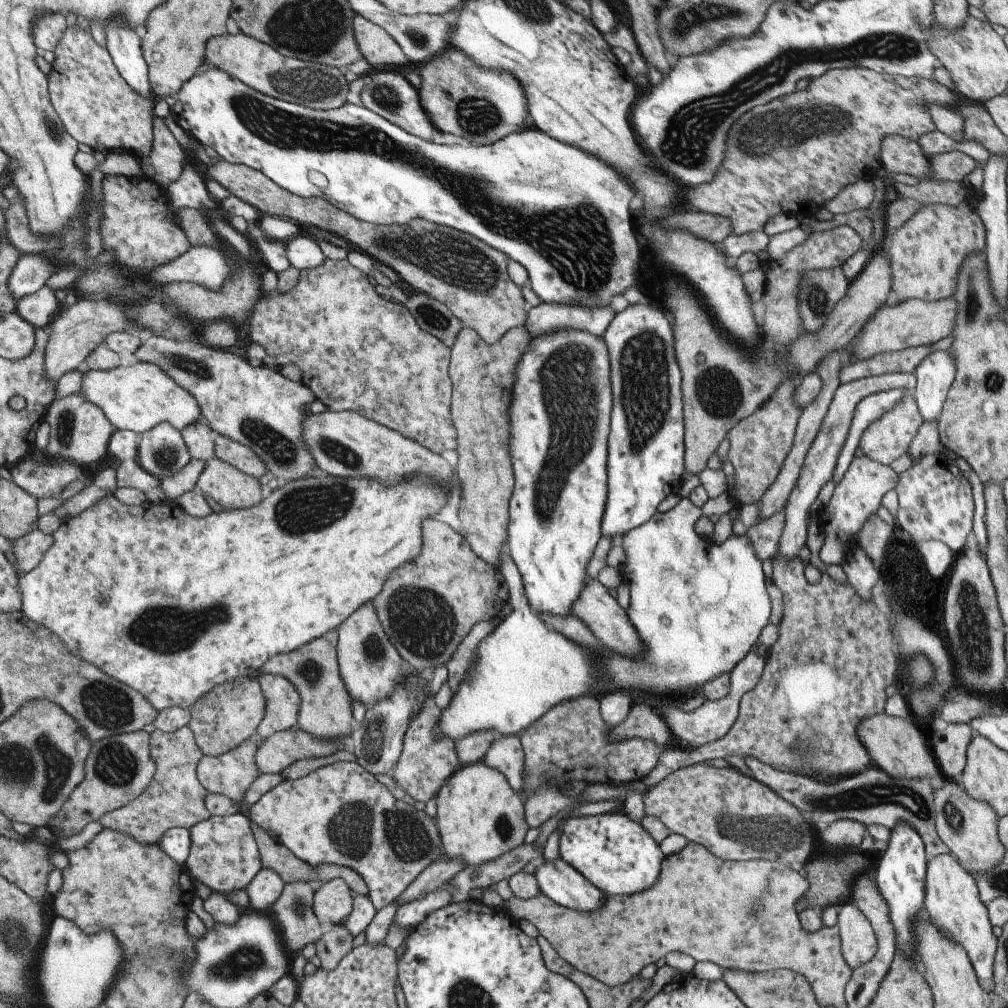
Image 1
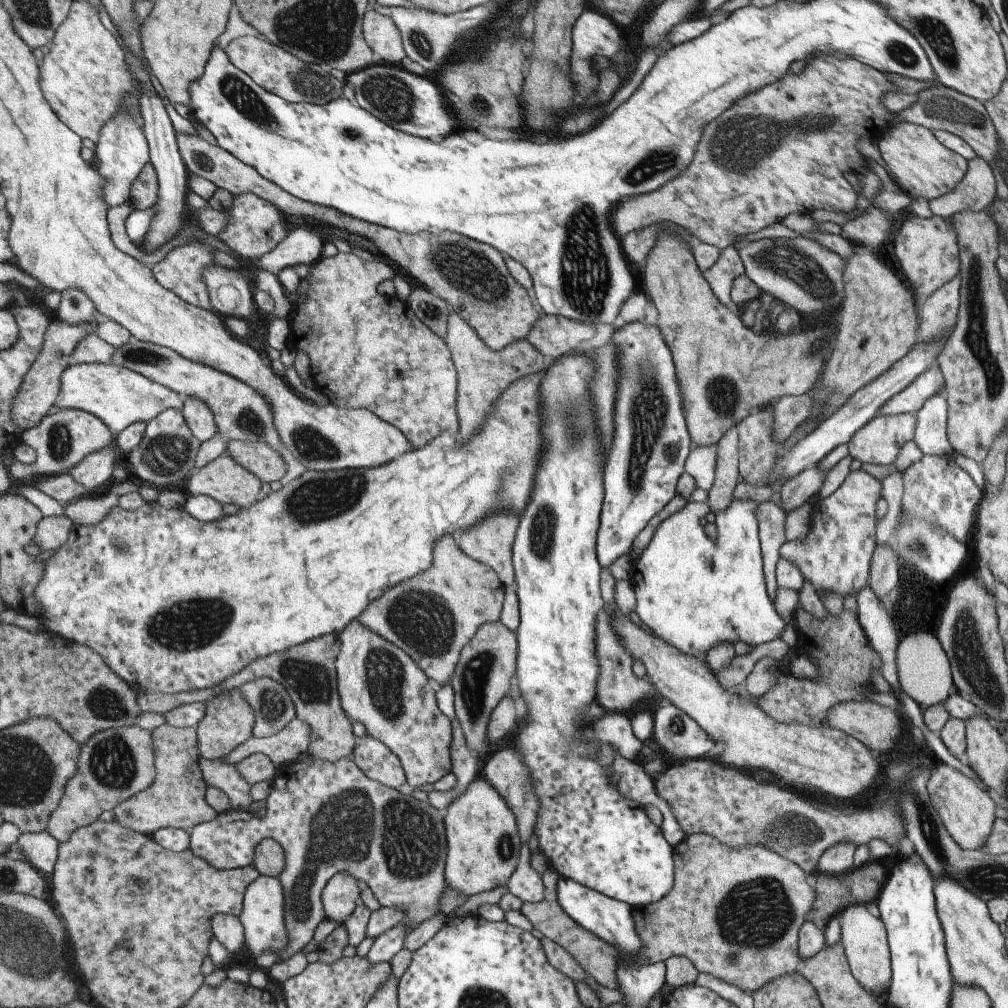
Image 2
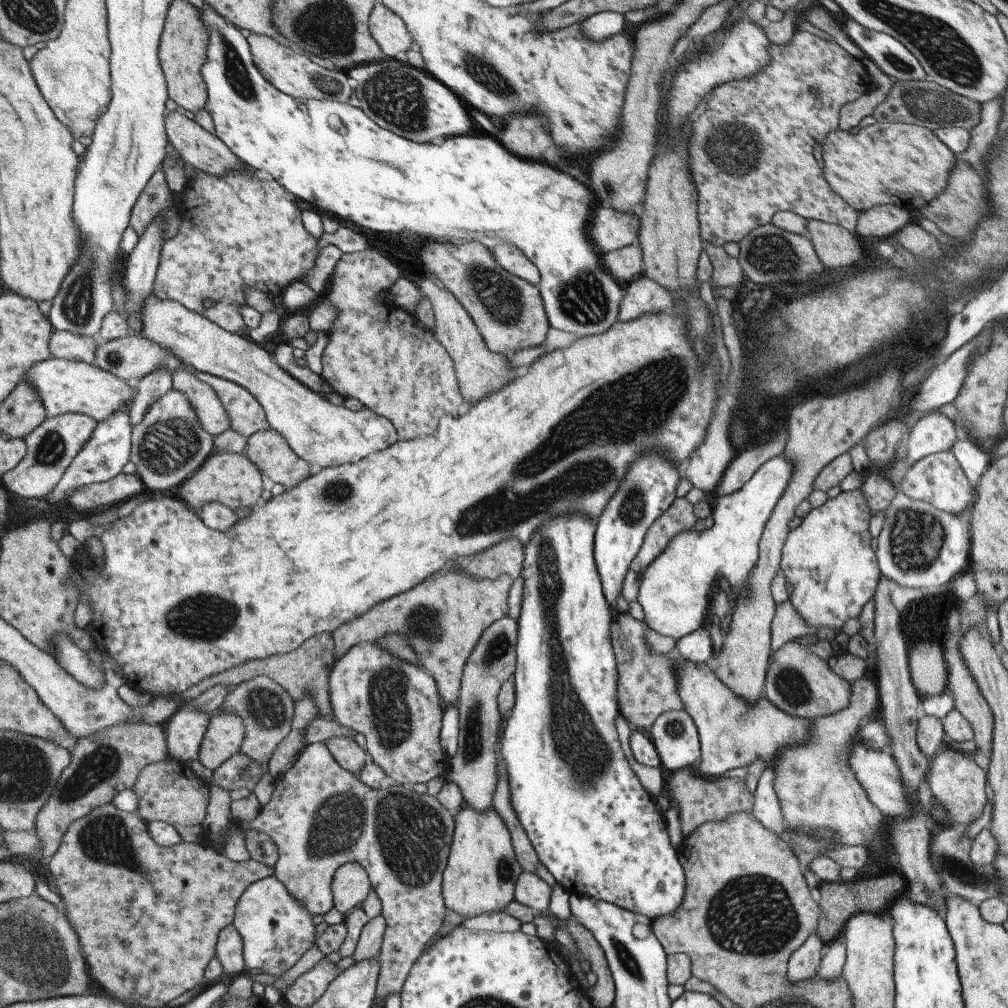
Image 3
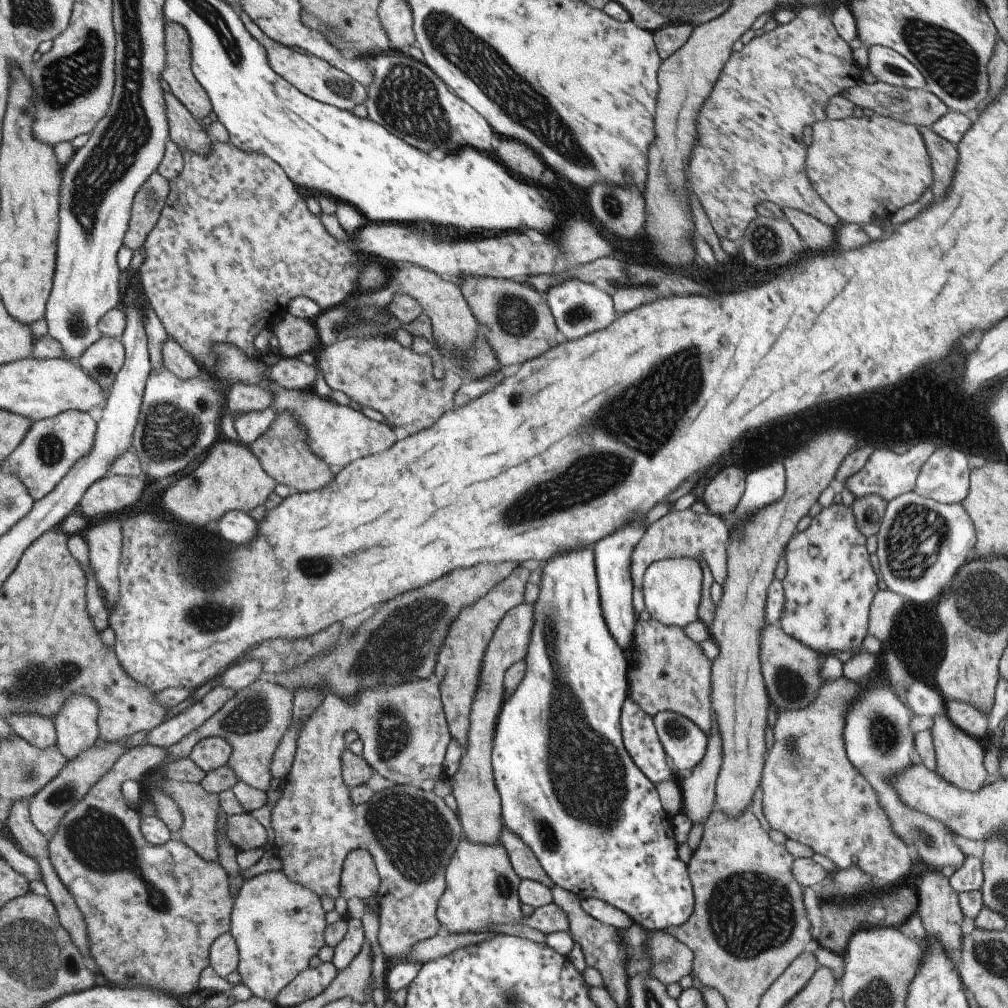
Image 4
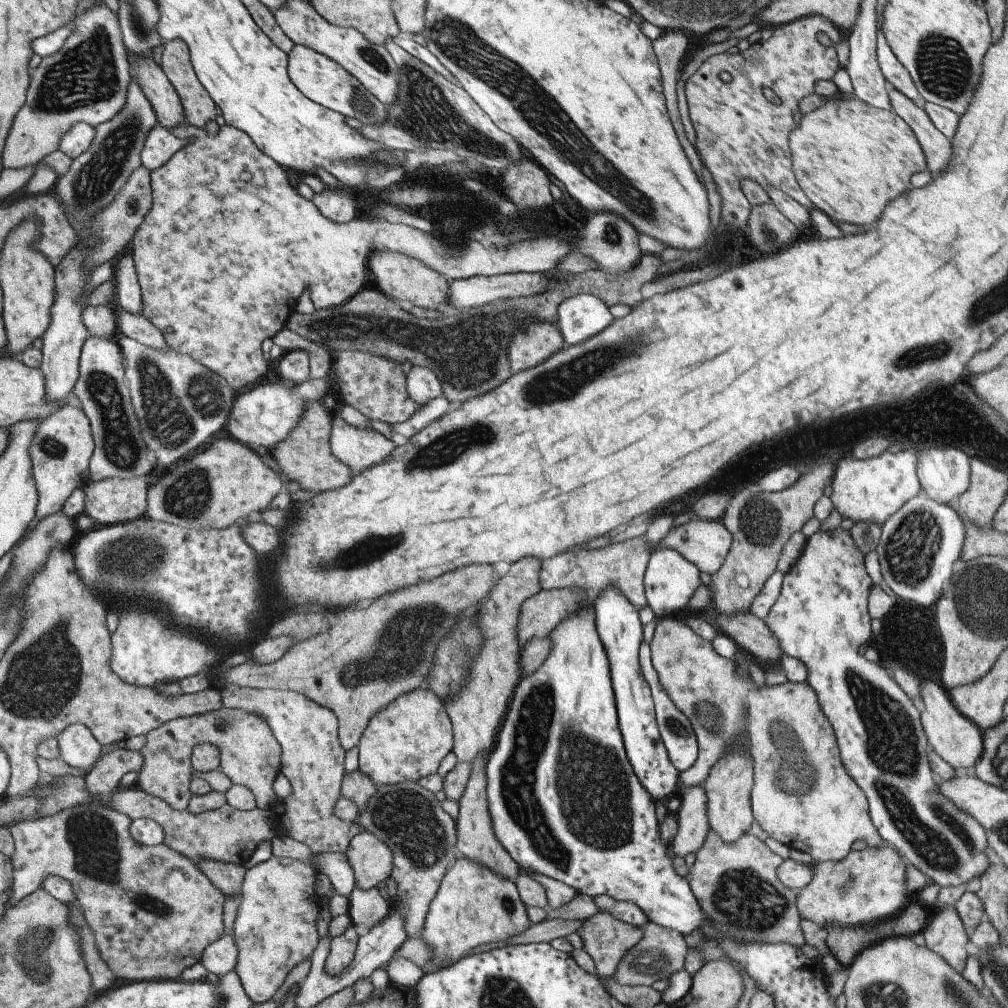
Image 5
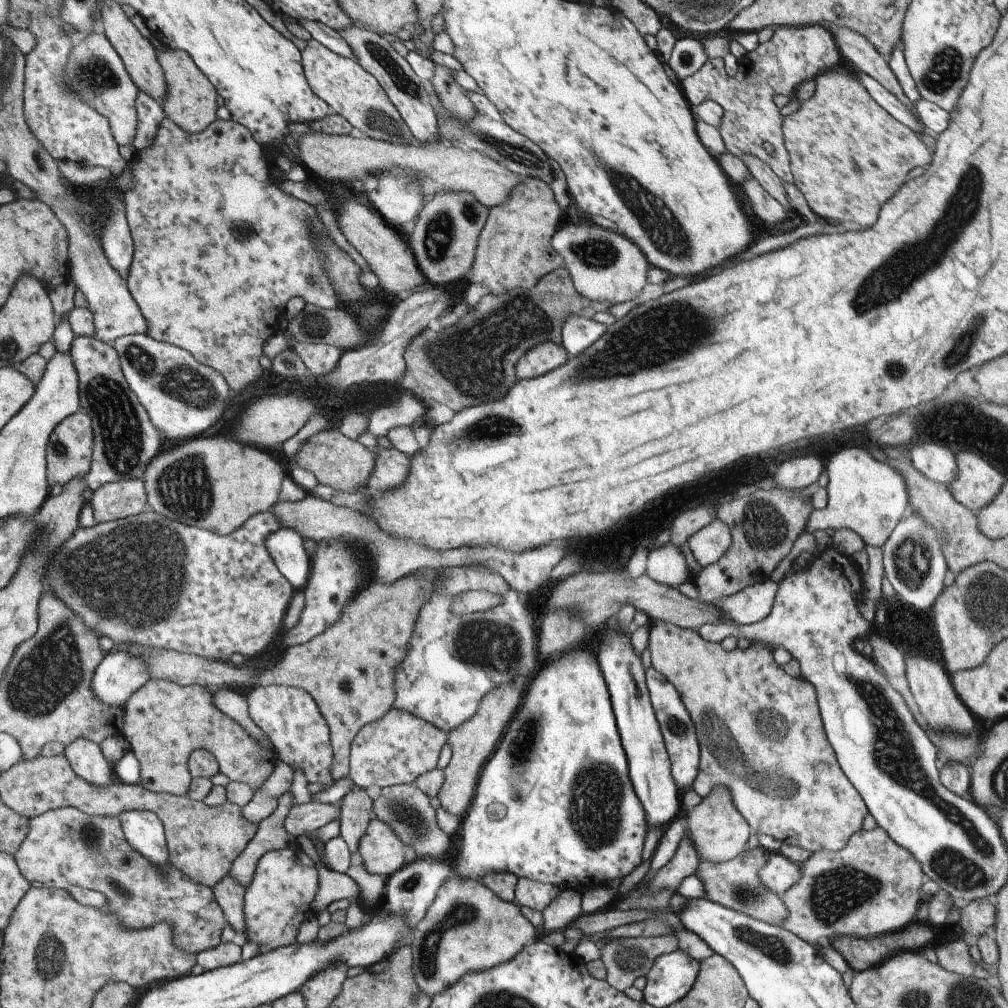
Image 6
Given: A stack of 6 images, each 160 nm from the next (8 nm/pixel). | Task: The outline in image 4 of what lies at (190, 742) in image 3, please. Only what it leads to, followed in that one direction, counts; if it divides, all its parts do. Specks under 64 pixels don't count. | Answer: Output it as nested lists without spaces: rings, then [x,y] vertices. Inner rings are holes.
[[[219,685],[211,687],[200,700],[194,701],[183,712],[153,727],[145,737],[145,743],[168,749],[215,714],[234,692]]]

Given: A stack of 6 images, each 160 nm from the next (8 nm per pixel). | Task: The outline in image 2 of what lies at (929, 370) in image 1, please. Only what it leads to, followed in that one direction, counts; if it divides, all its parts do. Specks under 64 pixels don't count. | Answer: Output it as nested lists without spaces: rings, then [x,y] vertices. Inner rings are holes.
[[[944,393],[931,395],[915,413],[913,442],[923,455],[948,457],[953,452],[946,437],[946,398]]]

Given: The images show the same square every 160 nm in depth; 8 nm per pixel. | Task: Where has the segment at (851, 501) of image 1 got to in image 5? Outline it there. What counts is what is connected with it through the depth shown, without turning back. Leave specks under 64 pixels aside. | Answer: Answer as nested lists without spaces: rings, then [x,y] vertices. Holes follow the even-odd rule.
[[[839,526],[811,534],[805,539],[794,565],[782,575],[779,596],[763,620],[784,654],[800,660],[807,667],[805,682],[815,691],[818,705],[832,726],[844,769],[866,796],[868,815],[879,836],[896,851],[904,864],[912,864],[941,887],[978,878],[989,864],[983,854],[987,847],[983,827],[938,793],[936,778],[926,757],[929,744],[919,713],[888,669],[857,653],[858,646],[868,646],[872,639],[867,610],[872,582],[864,567],[864,554],[857,548],[850,532]]]

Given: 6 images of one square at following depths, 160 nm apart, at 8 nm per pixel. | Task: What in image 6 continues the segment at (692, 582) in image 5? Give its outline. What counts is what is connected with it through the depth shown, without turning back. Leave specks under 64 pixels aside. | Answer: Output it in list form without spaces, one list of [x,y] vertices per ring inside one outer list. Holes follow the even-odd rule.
[[[669,542],[648,552],[645,574],[656,583],[675,588],[689,578],[683,554]]]

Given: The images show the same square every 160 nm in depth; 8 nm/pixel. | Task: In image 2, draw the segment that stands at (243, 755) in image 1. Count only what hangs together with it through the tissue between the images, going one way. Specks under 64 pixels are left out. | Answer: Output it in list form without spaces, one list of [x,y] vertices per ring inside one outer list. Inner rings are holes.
[[[223,758],[198,760],[204,783],[224,792],[229,799],[231,809],[248,811],[253,802],[250,798],[250,784],[233,770],[235,764],[229,766],[227,764]]]

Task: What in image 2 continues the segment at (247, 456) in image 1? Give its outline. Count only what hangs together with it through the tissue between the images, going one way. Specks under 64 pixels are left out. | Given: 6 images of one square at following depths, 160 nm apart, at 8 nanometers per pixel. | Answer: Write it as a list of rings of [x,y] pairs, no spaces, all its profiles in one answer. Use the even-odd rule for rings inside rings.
[[[227,441],[227,454],[247,472],[254,474],[261,483],[279,480],[285,472],[285,461],[265,443]]]

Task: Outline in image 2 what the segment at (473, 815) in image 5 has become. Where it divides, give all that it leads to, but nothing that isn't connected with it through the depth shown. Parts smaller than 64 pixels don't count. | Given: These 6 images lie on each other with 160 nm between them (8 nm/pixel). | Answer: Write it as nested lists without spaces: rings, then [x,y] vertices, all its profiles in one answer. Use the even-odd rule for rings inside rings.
[[[498,620],[495,622],[483,623],[475,631],[475,634],[466,642],[460,650],[458,661],[448,682],[453,690],[454,713],[459,721],[460,728],[464,734],[467,746],[478,753],[477,758],[485,750],[486,738],[485,725],[495,705],[505,696],[511,695],[515,688],[514,670],[516,667],[516,641],[508,628],[505,628]]]

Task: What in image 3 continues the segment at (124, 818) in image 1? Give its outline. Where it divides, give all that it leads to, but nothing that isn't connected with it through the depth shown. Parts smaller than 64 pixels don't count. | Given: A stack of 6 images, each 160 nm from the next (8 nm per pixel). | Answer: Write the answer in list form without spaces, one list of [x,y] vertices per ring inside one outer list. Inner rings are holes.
[[[171,756],[149,763],[139,771],[132,786],[136,796],[136,814],[145,824],[161,821],[174,825],[201,825],[206,815],[210,790],[208,785],[194,776],[188,764]]]

